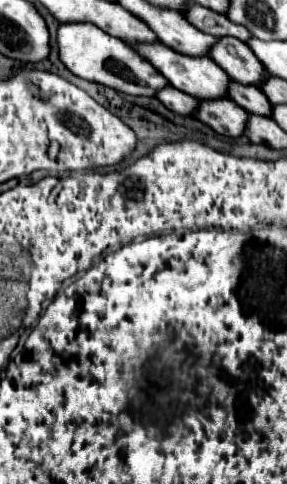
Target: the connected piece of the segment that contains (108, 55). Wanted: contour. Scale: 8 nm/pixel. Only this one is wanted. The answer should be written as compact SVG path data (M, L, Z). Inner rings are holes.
M60 23L58 53L60 61L80 79L102 83L128 95L154 97L156 89L168 85L168 81L150 63L142 61L142 57L138 57L138 53L134 53L124 41L114 39L92 23Z

